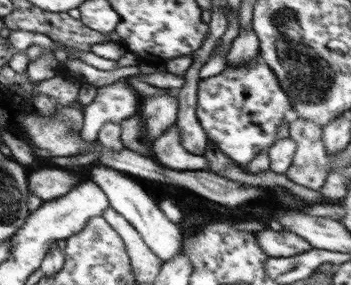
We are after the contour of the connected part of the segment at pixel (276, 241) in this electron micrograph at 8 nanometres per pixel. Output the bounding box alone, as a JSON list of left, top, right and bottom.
[257,229,313,257]

